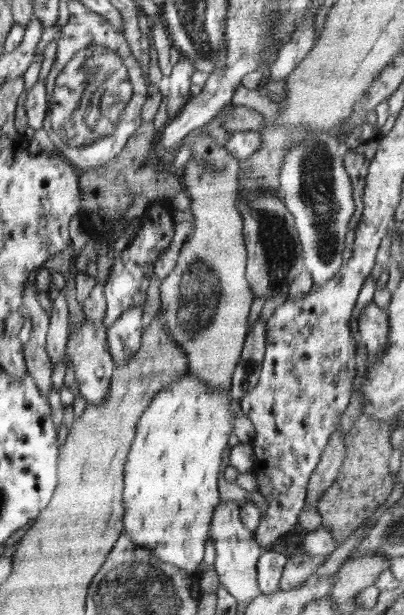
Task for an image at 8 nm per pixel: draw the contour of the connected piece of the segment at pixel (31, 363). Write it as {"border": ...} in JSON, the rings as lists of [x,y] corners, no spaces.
{"border":[[[27,282],[24,287],[22,308],[30,312],[32,328],[26,347],[23,348],[24,359],[28,372],[43,394],[48,399],[50,390],[53,389],[51,381],[53,375],[53,363],[46,351],[47,331],[49,328],[49,316],[42,310],[37,299],[37,290]]]}

